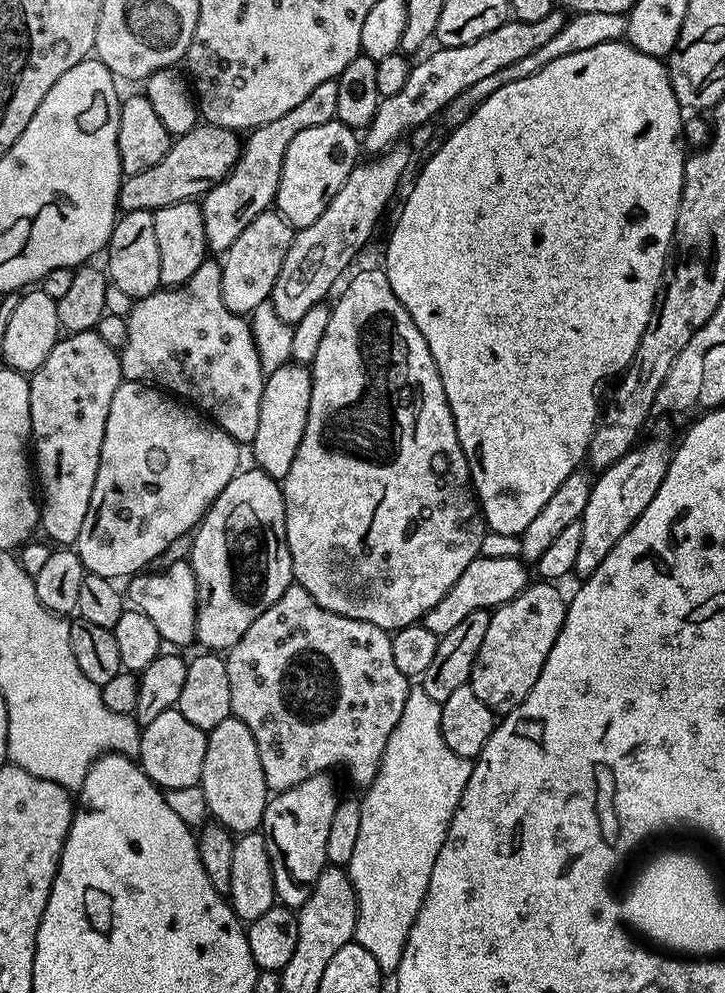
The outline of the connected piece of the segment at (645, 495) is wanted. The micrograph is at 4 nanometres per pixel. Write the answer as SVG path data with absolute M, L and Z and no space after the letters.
M648 440L637 443L614 466L603 469L600 477L592 480L590 498L586 502L586 510L580 515L582 526L582 543L578 546L578 558L574 569L575 575L586 578L602 566L602 558L614 550L618 538L626 534L634 526L634 522L650 506L650 498L658 494L658 486L662 486L662 478L666 478L668 463L672 461L673 449L668 448L664 440Z

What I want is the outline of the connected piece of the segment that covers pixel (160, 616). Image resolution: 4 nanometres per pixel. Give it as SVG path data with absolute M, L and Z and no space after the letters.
M187 559L174 563L161 572L137 574L127 581L126 600L135 611L146 614L154 622L161 641L168 646L188 644L196 640L196 575Z

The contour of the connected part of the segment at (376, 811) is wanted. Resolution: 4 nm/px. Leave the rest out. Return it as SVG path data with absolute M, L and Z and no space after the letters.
M423 686L409 687L402 718L390 734L380 759L380 772L363 793L360 806L362 826L358 829L354 858L350 858L346 866L356 895L355 943L370 950L374 962L378 962L384 974L395 974L402 962L410 926L414 926L414 918L418 918L418 910L426 898L430 870L434 870L438 850L442 850L442 842L462 798L462 790L466 790L466 782L472 777L473 761L454 754L454 750L450 750L442 738L440 705L441 701L430 698Z

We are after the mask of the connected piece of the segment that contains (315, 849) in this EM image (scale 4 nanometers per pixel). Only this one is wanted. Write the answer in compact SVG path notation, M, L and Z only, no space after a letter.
M327 772L314 774L290 790L275 793L264 811L262 828L270 837L268 852L272 856L276 899L293 910L299 910L306 898L310 898L312 885L328 864L326 841L330 834L330 822L342 799L341 793L336 793L332 778Z

